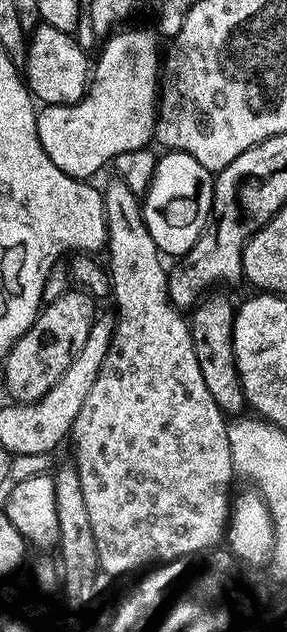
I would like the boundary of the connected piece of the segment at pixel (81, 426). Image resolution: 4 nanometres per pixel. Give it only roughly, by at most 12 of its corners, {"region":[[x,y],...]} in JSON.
{"region":[[103,186],[110,351],[70,434],[99,568],[211,551],[228,421],[141,198]]}

